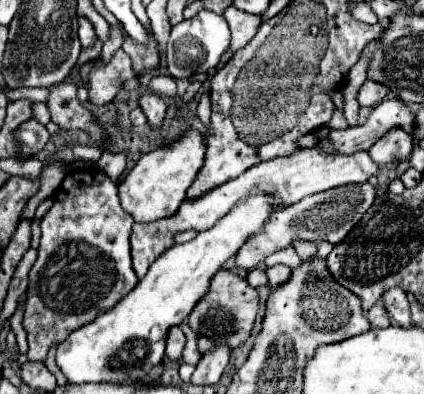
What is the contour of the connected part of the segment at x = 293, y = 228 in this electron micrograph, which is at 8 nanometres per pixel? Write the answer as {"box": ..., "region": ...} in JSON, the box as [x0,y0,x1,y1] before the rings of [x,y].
{"box":[236,183,376,271],"region":[[[352,183],[352,185],[328,189],[324,193],[308,195],[302,201],[298,201],[286,209],[274,211],[270,215],[270,219],[264,223],[264,227],[260,229],[260,233],[248,237],[244,241],[244,245],[238,249],[236,267],[250,271],[256,265],[260,265],[268,253],[274,253],[276,249],[290,245],[292,239],[296,239],[296,237],[306,239],[306,241],[326,239],[334,245],[340,243],[340,239],[344,239],[344,235],[348,235],[348,231],[362,219],[364,211],[368,211],[374,197],[376,197],[376,193],[370,183]]]}

